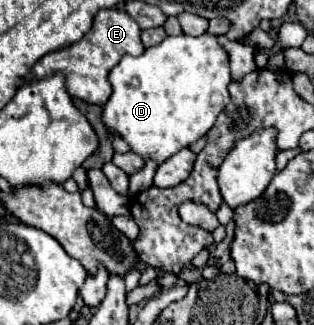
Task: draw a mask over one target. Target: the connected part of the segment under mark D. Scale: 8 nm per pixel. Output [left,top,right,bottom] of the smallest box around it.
[101,35,229,197]

